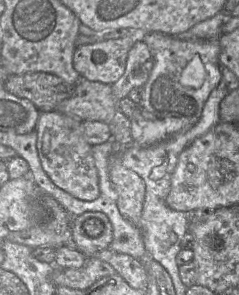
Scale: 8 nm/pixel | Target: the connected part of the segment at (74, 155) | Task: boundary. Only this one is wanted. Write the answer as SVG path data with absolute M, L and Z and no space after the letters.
M58 111L40 112L35 130L38 156L50 180L79 200L95 200L99 196L98 173L91 153L92 146L83 136L82 122Z

